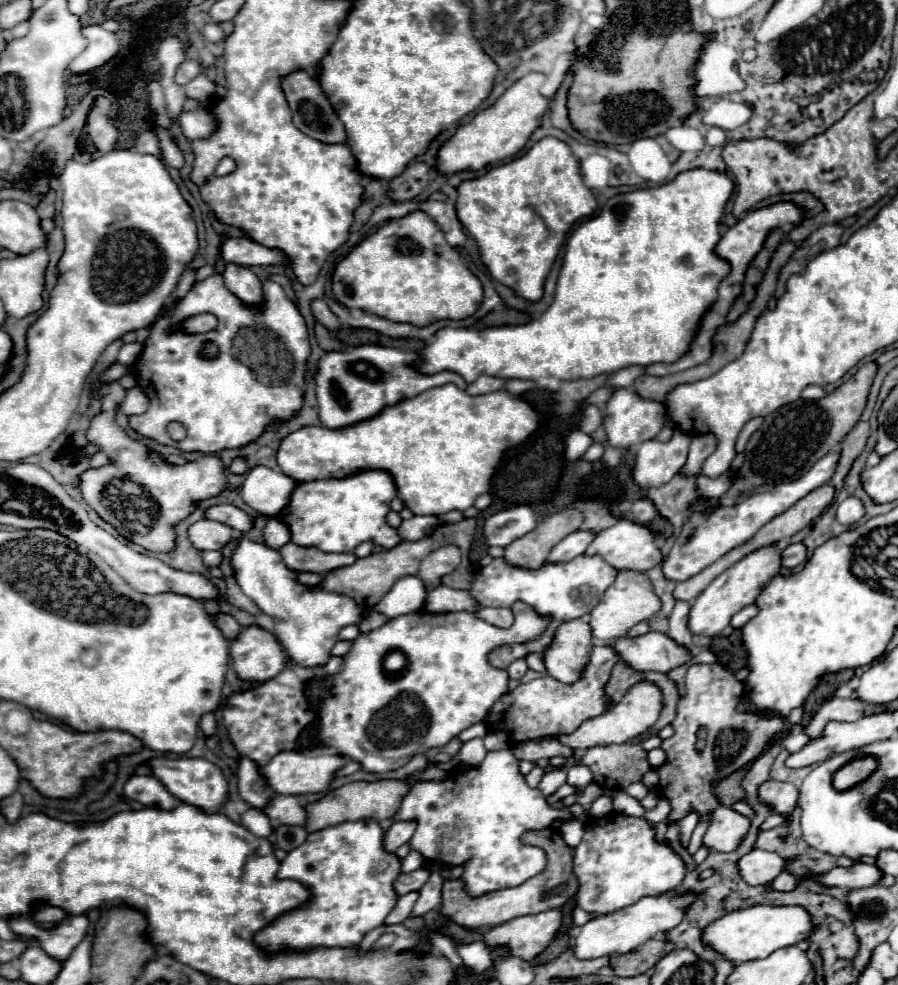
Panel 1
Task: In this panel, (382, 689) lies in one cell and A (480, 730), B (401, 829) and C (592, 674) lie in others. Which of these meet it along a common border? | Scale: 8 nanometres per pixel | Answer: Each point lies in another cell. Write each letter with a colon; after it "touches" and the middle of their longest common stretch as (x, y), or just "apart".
A: touches (470, 726)
B: apart
C: touches (494, 704)

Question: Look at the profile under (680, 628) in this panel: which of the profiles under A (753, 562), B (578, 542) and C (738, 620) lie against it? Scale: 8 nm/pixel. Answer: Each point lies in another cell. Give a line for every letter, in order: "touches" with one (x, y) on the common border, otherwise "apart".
A: touches (687, 619)
B: apart
C: apart

